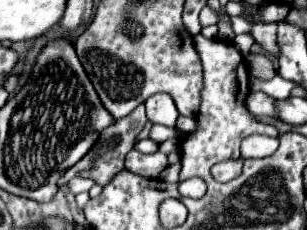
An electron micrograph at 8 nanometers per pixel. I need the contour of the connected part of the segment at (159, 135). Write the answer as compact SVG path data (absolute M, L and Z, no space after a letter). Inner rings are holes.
M154 124L154 126L152 126L152 132L150 132L150 138L152 138L152 140L156 140L158 144L162 144L162 142L166 142L166 140L174 138L176 134L178 134L178 132L176 132L176 128L166 128L166 126Z

